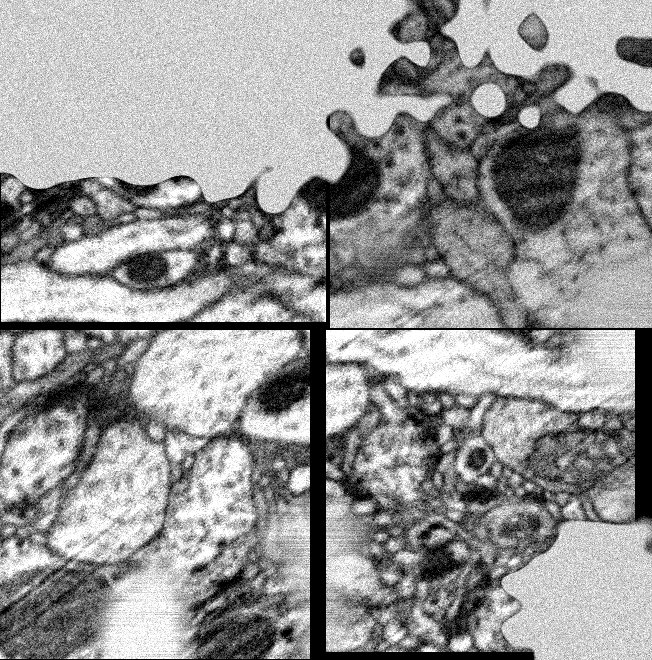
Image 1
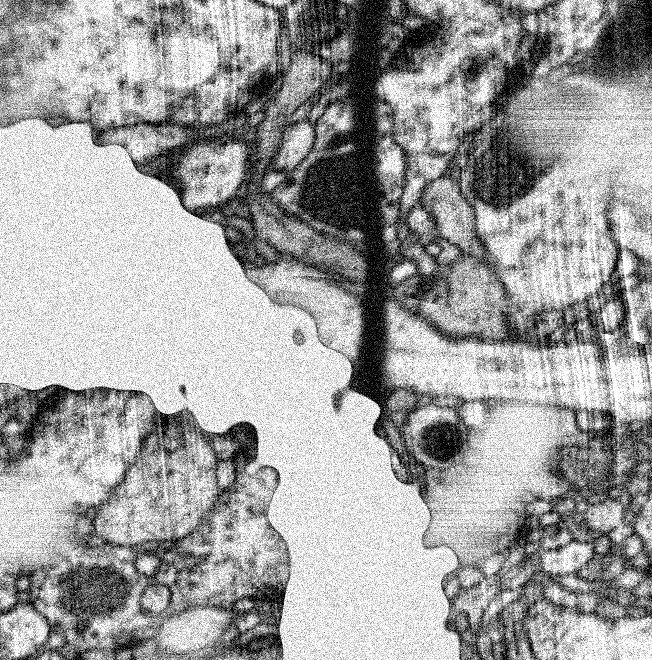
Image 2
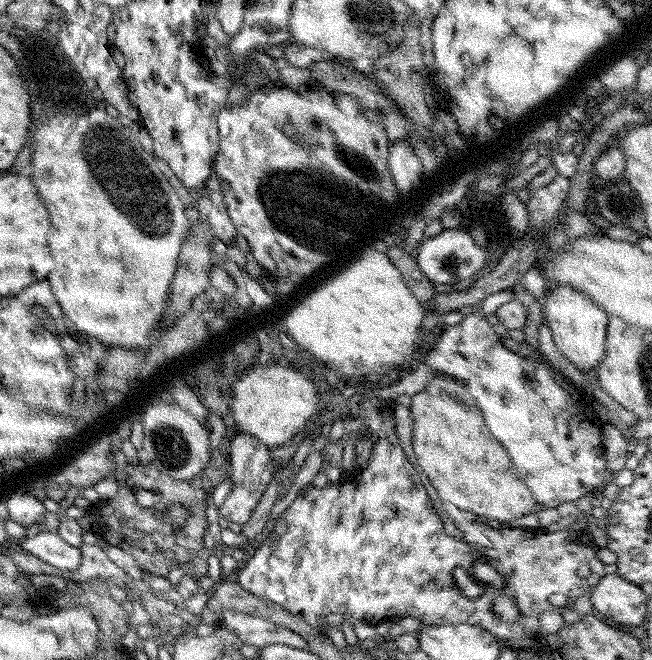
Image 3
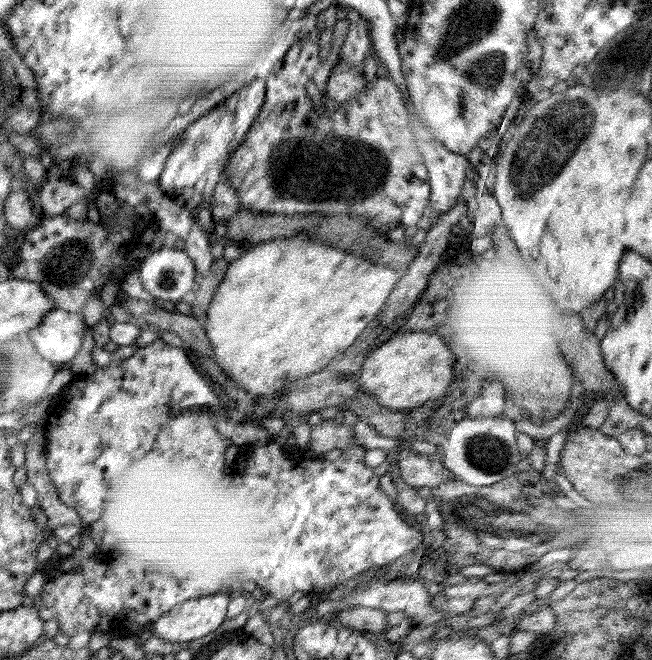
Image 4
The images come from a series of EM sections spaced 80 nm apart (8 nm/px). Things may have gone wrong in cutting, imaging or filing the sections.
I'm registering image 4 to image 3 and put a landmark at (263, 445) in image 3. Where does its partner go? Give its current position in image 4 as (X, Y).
(405, 409)

